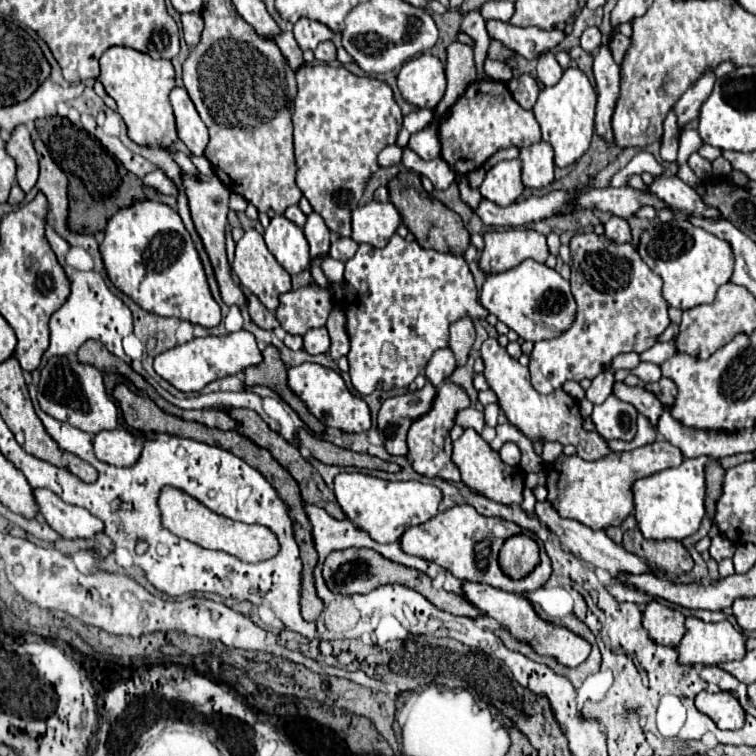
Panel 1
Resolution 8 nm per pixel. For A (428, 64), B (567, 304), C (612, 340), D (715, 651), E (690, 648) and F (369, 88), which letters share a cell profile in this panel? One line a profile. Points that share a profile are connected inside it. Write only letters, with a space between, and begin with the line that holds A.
A
B
C
D E
F

